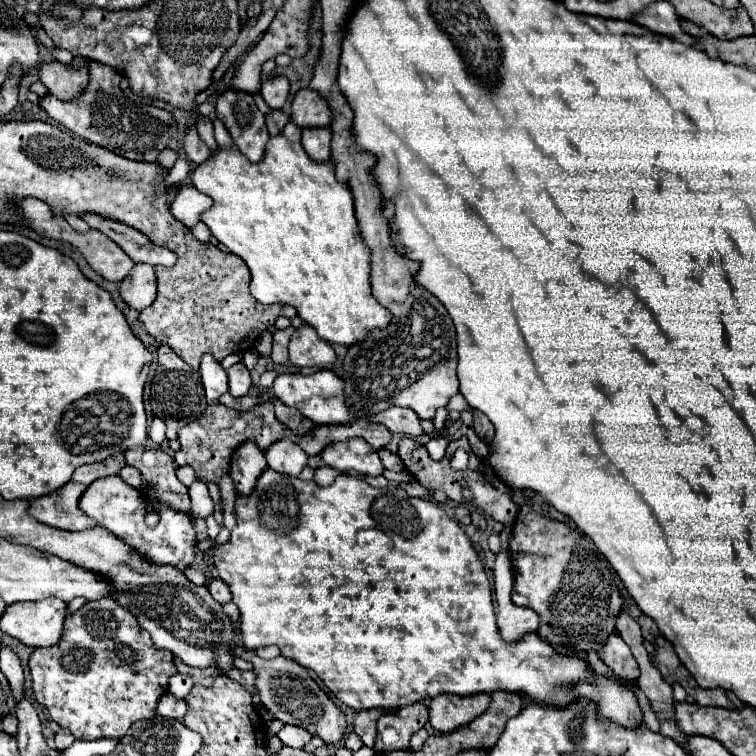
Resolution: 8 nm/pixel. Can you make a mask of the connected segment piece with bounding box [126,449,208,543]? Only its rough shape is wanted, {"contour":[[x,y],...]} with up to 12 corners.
{"contour":[[160,449],[126,453],[144,477],[146,503],[166,503],[186,513],[196,543],[208,539],[204,519],[192,513],[188,487],[176,463]]}

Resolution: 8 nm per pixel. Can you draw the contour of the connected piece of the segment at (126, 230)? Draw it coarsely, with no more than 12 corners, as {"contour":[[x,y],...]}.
{"contour":[[82,215],[134,263],[172,267],[176,255],[144,233],[100,215]]}

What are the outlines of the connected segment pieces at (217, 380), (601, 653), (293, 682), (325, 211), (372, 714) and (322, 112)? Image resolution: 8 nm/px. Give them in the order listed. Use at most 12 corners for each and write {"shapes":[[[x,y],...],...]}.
{"shapes":[[[202,357],[200,375],[208,403],[228,391],[226,371]],[[612,635],[598,657],[626,681],[636,681],[638,665],[630,647]],[[252,661],[262,705],[288,725],[338,743],[344,713],[300,663]],[[270,137],[200,163],[200,215],[320,339],[392,313],[334,163]],[[384,709],[360,711],[354,731],[366,747],[376,743],[376,721]],[[312,89],[294,95],[290,119],[300,129],[328,127],[328,105]]]}

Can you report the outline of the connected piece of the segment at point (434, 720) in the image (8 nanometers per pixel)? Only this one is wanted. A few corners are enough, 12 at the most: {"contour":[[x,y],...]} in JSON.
{"contour":[[488,693],[438,695],[430,725],[448,733],[480,717]]}

